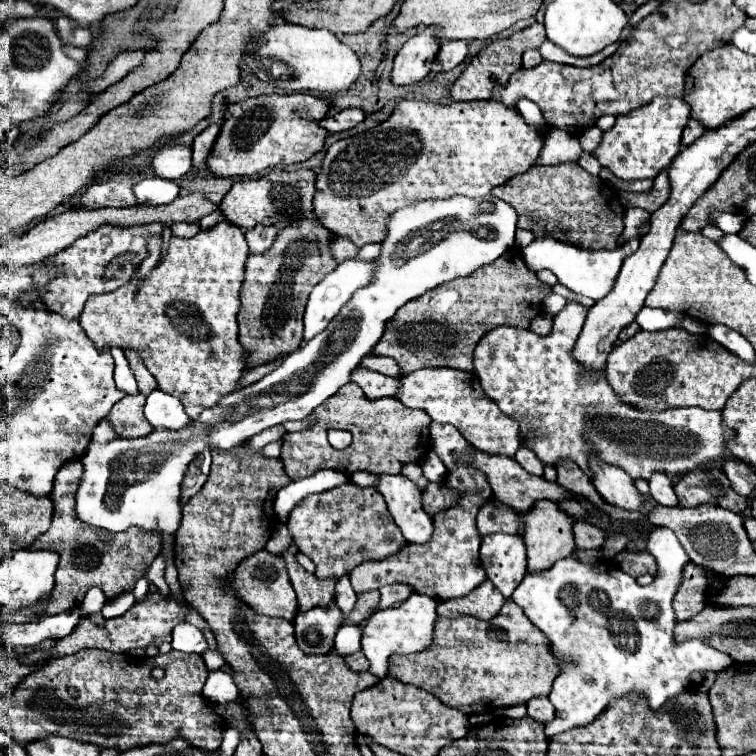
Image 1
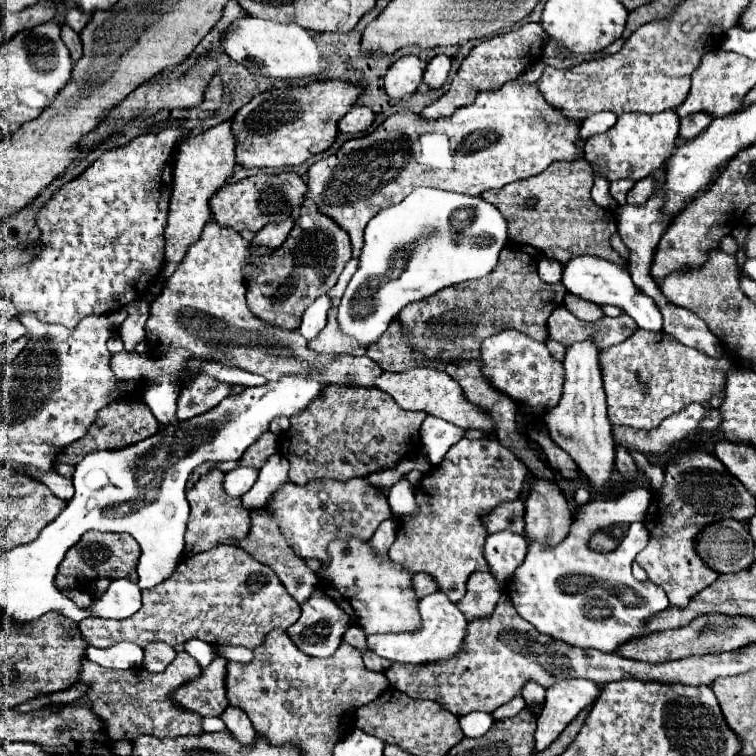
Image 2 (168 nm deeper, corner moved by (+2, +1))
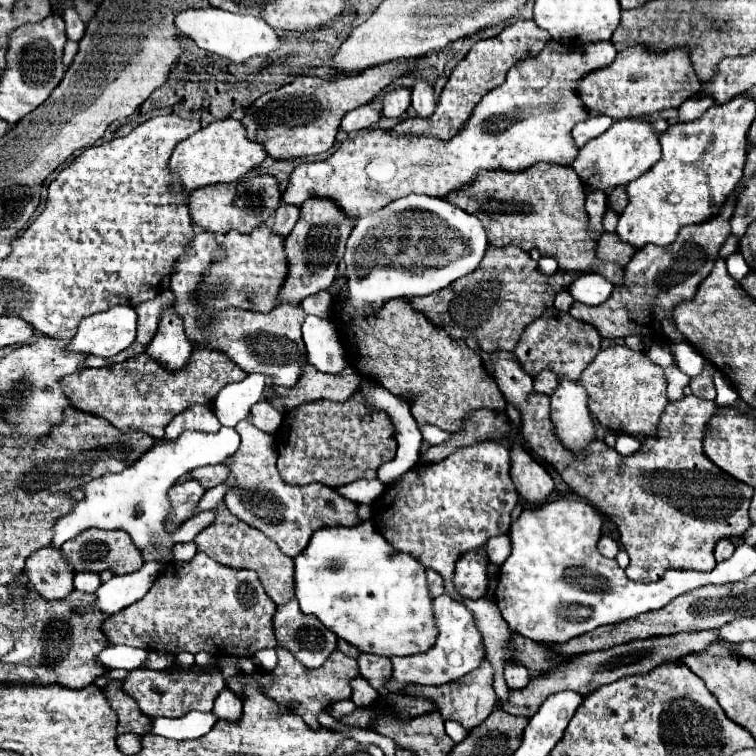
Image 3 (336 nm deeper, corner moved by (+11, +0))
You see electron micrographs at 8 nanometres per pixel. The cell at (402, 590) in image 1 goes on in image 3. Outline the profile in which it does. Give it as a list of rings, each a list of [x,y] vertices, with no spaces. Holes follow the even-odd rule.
[[[427,569],[427,583],[429,583],[429,593],[431,597],[439,597],[443,593],[443,579],[437,571]]]

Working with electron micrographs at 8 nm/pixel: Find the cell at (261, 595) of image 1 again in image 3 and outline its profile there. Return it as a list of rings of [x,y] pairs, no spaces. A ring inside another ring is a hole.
[[[197,551],[195,557],[187,563],[169,561],[161,575],[155,579],[147,595],[135,605],[123,609],[117,615],[107,617],[101,623],[101,633],[113,645],[129,645],[147,651],[165,651],[165,653],[199,653],[207,651],[213,657],[253,657],[261,649],[273,649],[277,645],[273,631],[275,601],[265,593],[261,579],[255,571],[233,569],[227,565],[217,565],[215,559]]]

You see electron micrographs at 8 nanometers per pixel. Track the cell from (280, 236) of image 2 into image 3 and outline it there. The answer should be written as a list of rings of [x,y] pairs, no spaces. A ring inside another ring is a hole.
[[[279,205],[279,209],[275,211],[275,219],[273,219],[273,225],[271,225],[271,231],[281,235],[281,237],[287,237],[293,229],[293,225],[297,223],[299,219],[299,205]]]

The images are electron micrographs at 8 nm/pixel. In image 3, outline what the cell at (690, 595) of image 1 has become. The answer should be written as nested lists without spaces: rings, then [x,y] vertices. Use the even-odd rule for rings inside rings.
[[[507,351],[497,353],[497,373],[493,375],[503,397],[509,405],[513,405],[521,413],[523,421],[523,439],[529,445],[529,449],[555,467],[555,471],[561,475],[561,479],[581,497],[591,499],[591,503],[605,513],[609,519],[613,519],[621,533],[621,543],[629,555],[629,567],[625,569],[627,577],[633,581],[659,581],[669,569],[679,571],[699,571],[709,573],[715,569],[715,557],[713,557],[713,545],[717,543],[717,537],[739,537],[747,531],[751,525],[749,519],[749,501],[753,495],[753,487],[747,487],[745,483],[739,483],[729,473],[721,471],[705,453],[703,453],[703,437],[709,425],[709,419],[717,413],[717,403],[707,401],[695,395],[685,395],[677,403],[669,403],[661,425],[657,429],[657,437],[645,437],[641,451],[637,451],[631,457],[621,457],[615,449],[607,447],[603,441],[595,441],[585,457],[573,457],[555,437],[553,423],[549,421],[549,395],[541,395],[533,391],[533,377],[527,375],[513,357],[509,357]]]

